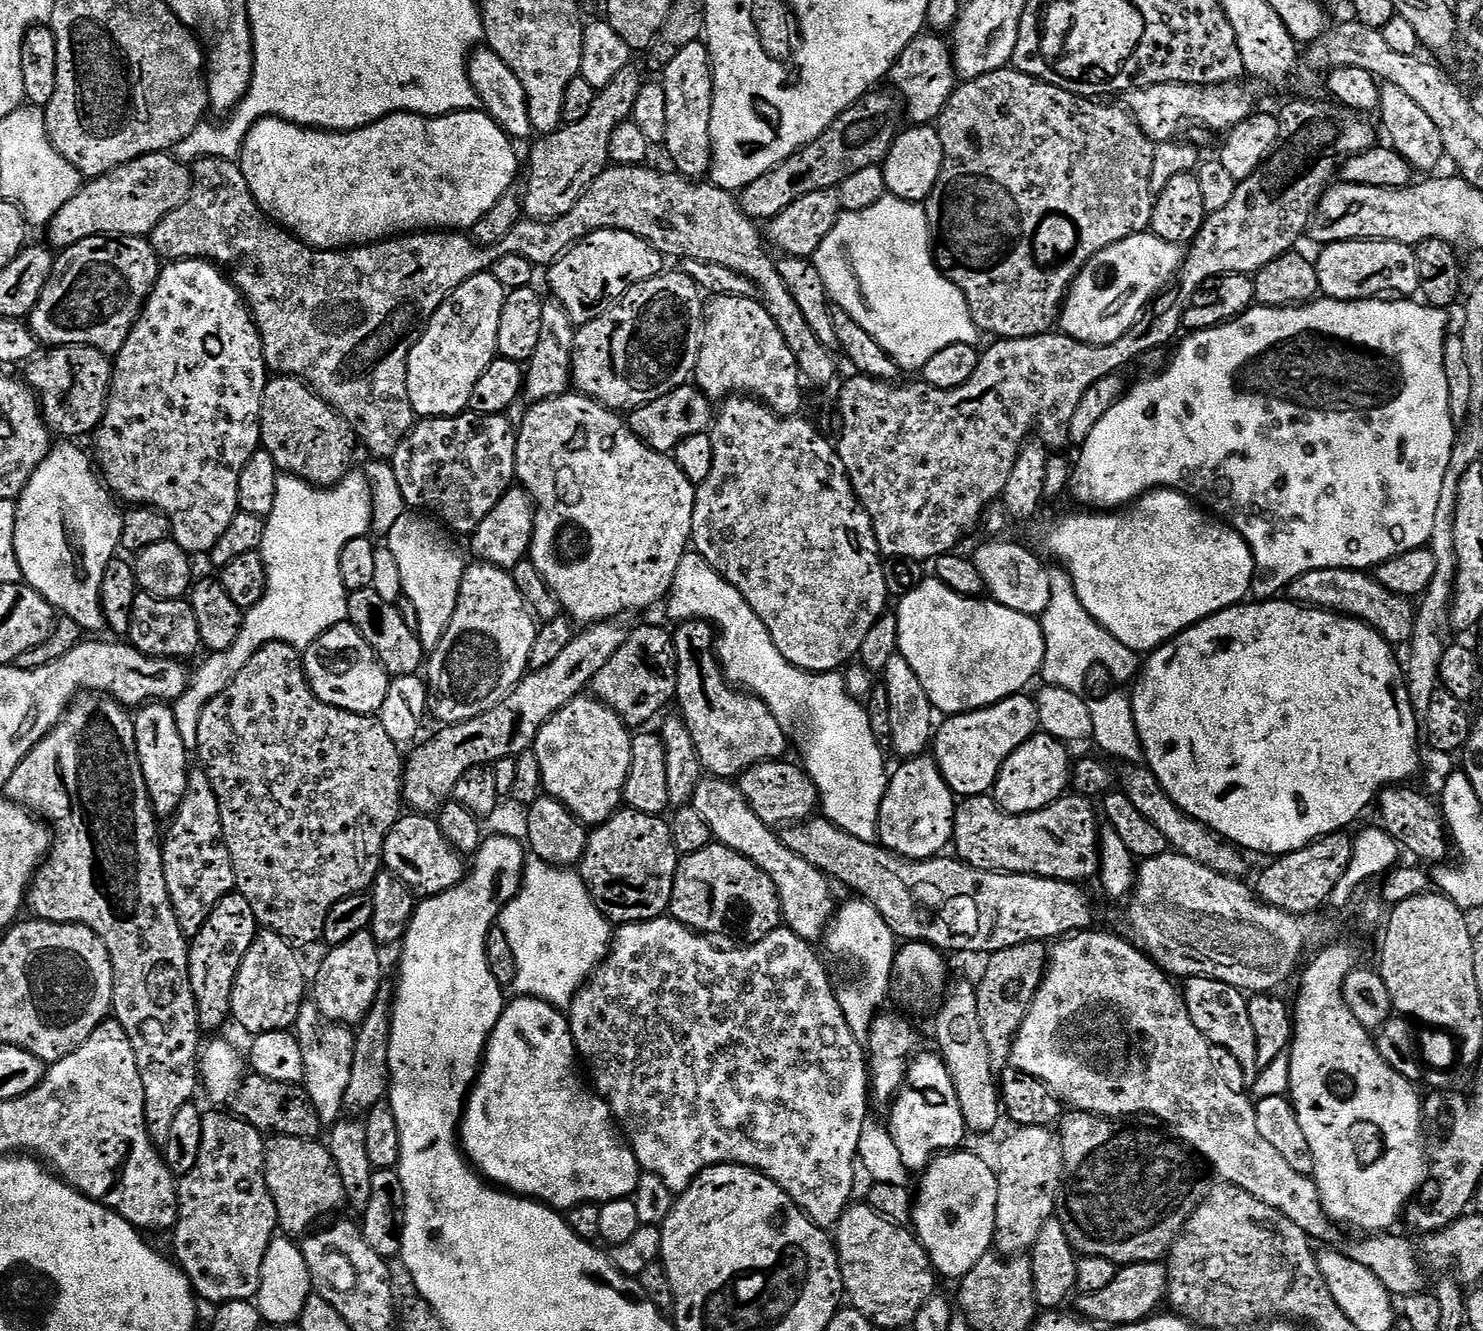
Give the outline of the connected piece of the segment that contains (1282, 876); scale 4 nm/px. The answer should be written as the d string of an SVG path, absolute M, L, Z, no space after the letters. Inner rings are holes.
M1347 831L1332 832L1328 836L1321 836L1307 848L1275 857L1269 868L1261 870L1260 877L1254 883L1257 897L1270 906L1293 912L1296 916L1319 913L1319 908L1329 903L1331 892L1350 866L1352 842L1353 837Z

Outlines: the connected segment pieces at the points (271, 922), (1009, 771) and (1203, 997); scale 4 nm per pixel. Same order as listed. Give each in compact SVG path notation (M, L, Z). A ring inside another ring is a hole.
M275 640L255 649L249 656L252 657L240 664L240 672L234 682L230 682L230 686L226 686L226 690L213 698L206 710L202 710L195 751L200 752L200 760L204 763L201 764L202 771L208 775L210 786L218 798L224 844L228 847L236 879L235 891L245 896L261 929L276 932L293 946L312 944L323 937L326 918L332 907L348 896L367 893L381 871L384 843L402 815L406 760L403 755L400 757L401 745L386 734L385 727L375 715L347 712L317 698L308 685L308 673L304 671L304 661L297 649Z
M1037 731L1002 766L1002 770L996 779L994 799L996 804L1004 812L1015 816L1030 814L1050 806L1055 800L1059 800L1070 788L1070 760L1066 744L1056 740L1044 731Z
M1189 976L1183 984L1182 995L1190 1022L1194 1022L1194 1026L1198 1026L1201 1034L1215 1047L1231 1054L1240 1063L1244 1073L1255 1073L1258 1046L1254 1042L1254 1029L1250 1026L1248 996L1226 982L1205 976Z

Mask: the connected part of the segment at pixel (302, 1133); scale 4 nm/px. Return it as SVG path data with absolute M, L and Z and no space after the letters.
M249 1075L234 1097L235 1115L250 1126L254 1126L261 1134L274 1136L293 1136L303 1140L317 1139L322 1125L318 1118L318 1110L314 1110L314 1102L310 1102L308 1092L300 1084L274 1082L265 1076Z

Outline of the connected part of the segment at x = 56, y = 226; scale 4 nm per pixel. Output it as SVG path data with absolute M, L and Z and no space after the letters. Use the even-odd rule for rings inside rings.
M155 152L126 162L80 187L78 194L46 225L47 243L53 249L63 250L91 236L147 237L168 214L186 202L191 182L189 165L180 163L168 152Z

